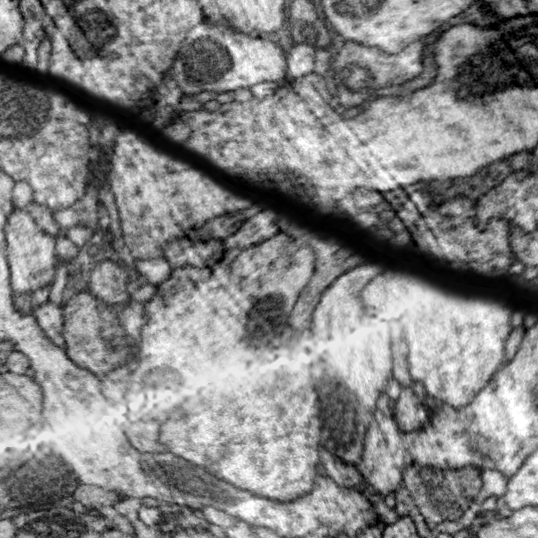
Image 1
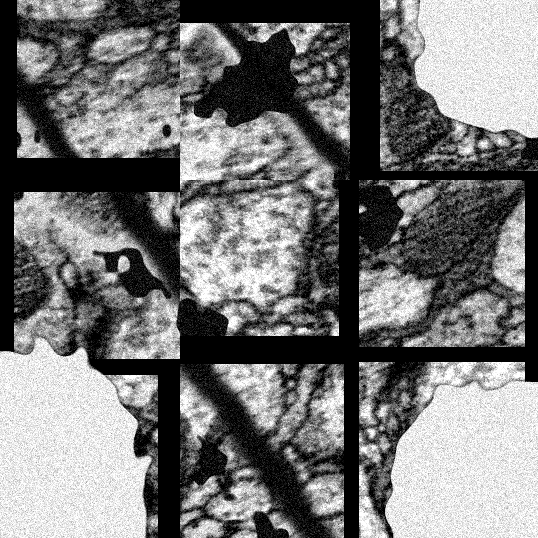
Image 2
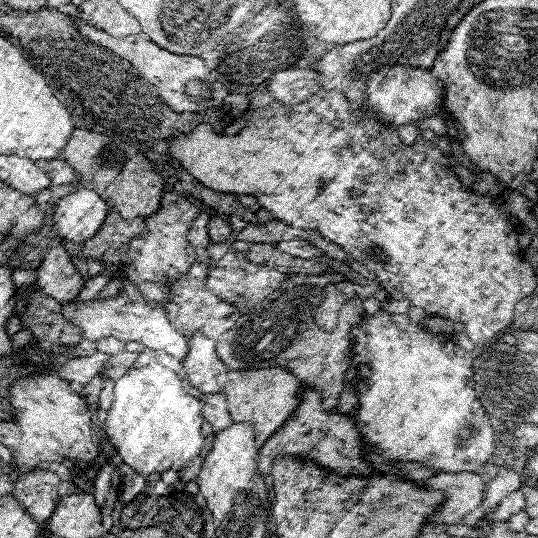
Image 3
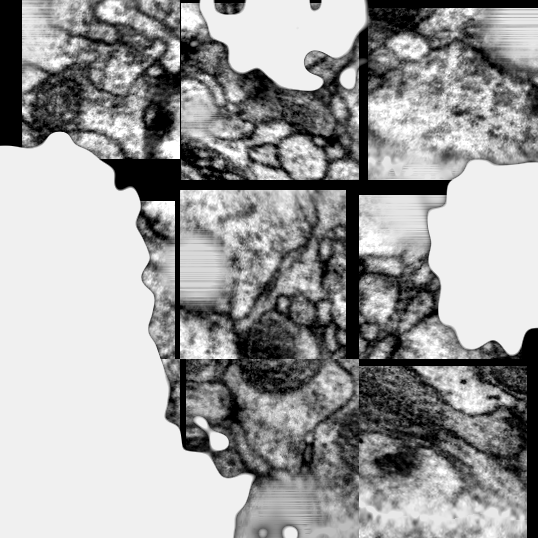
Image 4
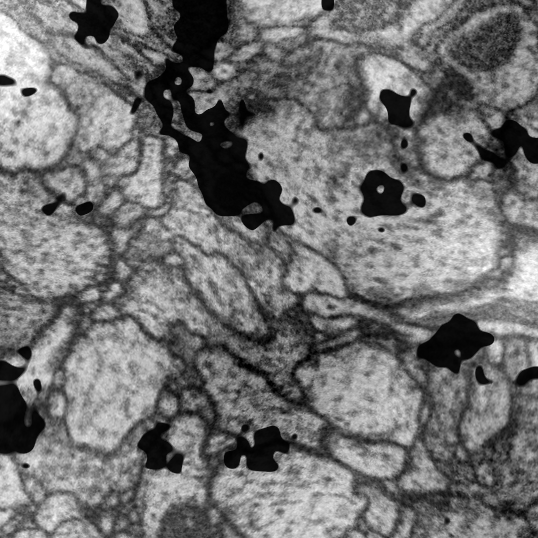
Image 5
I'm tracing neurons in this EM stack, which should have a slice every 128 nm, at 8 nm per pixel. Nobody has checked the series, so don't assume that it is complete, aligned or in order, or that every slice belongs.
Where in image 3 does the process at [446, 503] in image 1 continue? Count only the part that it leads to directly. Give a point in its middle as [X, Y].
[172, 514]

